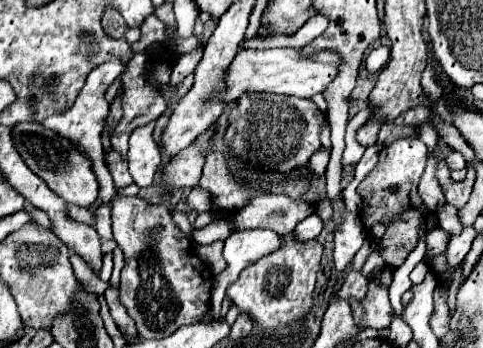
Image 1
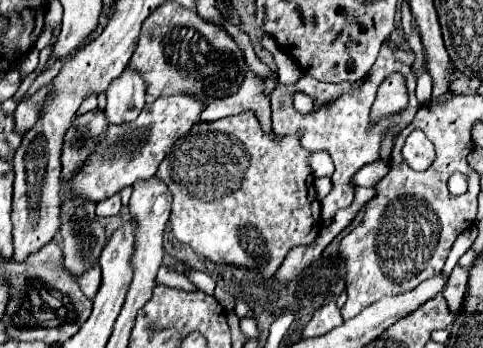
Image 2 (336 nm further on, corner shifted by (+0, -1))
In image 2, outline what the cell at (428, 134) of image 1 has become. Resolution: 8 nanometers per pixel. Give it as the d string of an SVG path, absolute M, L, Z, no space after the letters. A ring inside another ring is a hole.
M413 130L403 146L403 160L413 170L423 170L433 160L433 144L427 140L427 136L421 130Z

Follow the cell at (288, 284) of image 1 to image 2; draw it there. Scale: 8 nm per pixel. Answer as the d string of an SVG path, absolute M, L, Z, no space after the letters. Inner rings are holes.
M247 110L237 116L221 118L209 124L197 122L189 136L181 136L173 152L161 162L157 176L165 180L173 194L171 226L173 236L191 246L199 256L215 264L233 264L255 270L263 280L269 280L287 252L299 244L311 244L321 228L321 206L311 188L313 174L309 168L311 152L299 144L299 136L281 136L265 132L255 112ZM233 166L247 166L239 190L233 192Z

